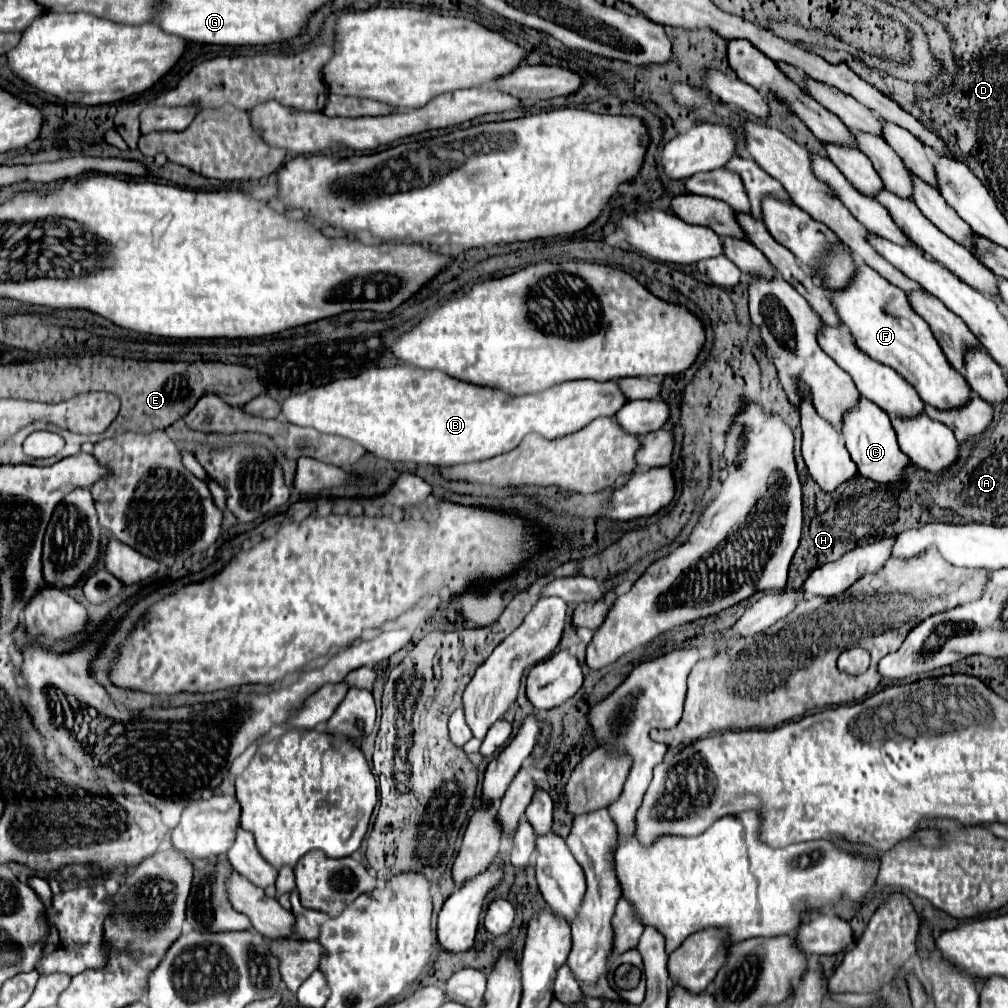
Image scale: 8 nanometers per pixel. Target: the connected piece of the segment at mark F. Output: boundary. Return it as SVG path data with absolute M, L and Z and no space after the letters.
M864 262L856 264L854 276L844 288L824 290L830 296L840 324L852 332L856 344L860 344L860 348L864 348L864 352L868 352L874 360L880 360L900 372L904 380L914 384L918 396L924 402L936 408L952 408L968 402L970 388L964 376L958 374L948 360L944 360L944 354L940 352L940 346L936 344L928 324L924 324L924 320L920 320L920 316L908 308L904 290L890 284Z

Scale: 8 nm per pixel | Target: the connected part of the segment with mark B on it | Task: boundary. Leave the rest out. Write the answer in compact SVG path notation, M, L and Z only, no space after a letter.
M396 364L390 368L368 368L358 376L334 380L324 386L310 388L302 394L294 394L280 404L280 420L296 426L310 426L322 434L348 438L382 460L454 466L506 454L514 450L516 444L520 444L520 440L530 432L536 432L548 440L578 432L594 418L614 416L614 412L618 412L624 402L626 400L620 396L620 390L614 382L570 380L542 392L508 396L504 392L474 388L470 384L450 380L450 376L444 376L442 372L422 372L420 368Z

